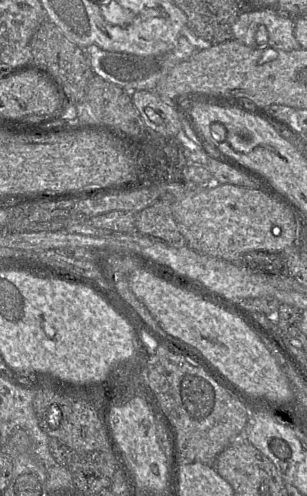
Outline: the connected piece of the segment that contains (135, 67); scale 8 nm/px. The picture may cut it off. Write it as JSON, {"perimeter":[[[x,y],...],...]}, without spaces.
{"perimeter":[[[188,33],[180,36],[173,49],[163,55],[137,56],[123,52],[111,52],[96,45],[84,48],[89,65],[94,73],[127,92],[139,90],[154,91],[159,80],[179,63],[189,59],[203,45],[194,40]]]}

